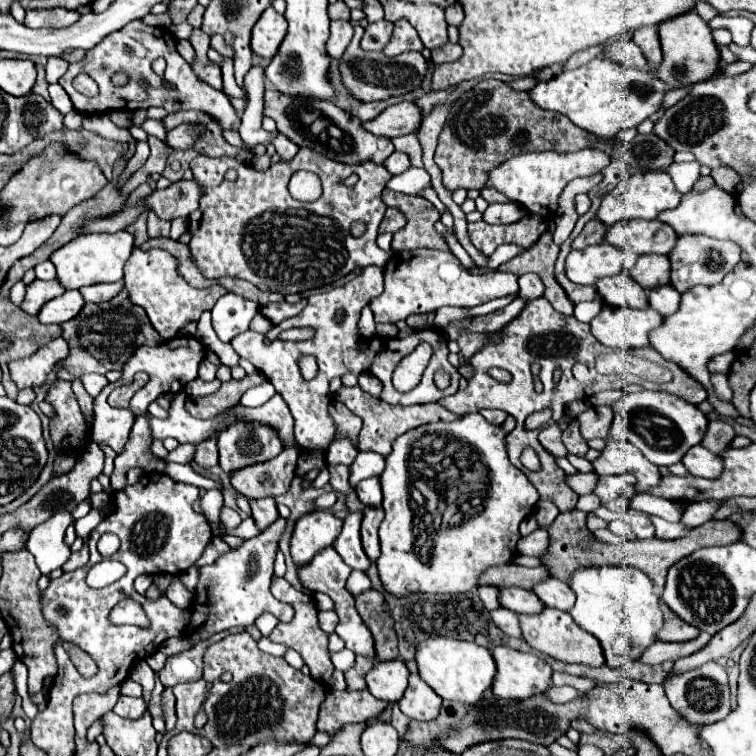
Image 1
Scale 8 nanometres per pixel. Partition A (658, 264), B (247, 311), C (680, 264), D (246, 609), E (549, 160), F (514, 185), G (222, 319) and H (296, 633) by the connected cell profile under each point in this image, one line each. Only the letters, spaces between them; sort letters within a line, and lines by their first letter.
A
B G
C
D
E F
H

